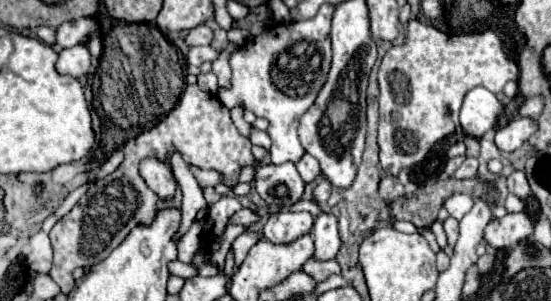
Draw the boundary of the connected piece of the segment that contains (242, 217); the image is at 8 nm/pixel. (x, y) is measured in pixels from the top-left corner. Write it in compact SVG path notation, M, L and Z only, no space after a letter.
M240 209L238 213L234 213L232 215L232 219L230 219L230 223L240 223L240 225L246 225L246 227L250 227L252 223L256 223L260 217L254 213L254 211L250 211L250 209Z

